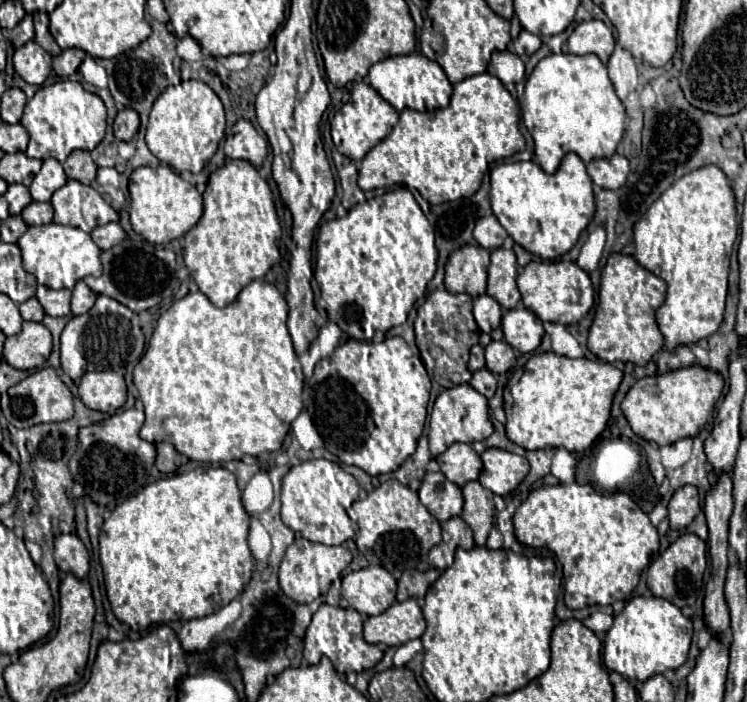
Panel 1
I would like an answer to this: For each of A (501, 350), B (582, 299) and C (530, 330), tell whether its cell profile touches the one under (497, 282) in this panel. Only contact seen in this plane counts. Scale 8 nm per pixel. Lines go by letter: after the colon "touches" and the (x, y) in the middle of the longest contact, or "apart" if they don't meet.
A: apart
B: touches (517, 286)
C: touches (513, 308)

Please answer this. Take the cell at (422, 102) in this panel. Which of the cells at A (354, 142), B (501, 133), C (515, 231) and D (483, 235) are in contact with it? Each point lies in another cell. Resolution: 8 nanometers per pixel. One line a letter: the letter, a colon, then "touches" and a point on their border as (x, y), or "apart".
A: touches (381, 96)
B: touches (434, 109)
C: apart
D: apart

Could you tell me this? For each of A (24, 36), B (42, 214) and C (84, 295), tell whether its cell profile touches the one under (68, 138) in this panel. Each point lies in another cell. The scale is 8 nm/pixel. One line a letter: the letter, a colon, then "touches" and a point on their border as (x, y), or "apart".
A: apart
B: apart
C: apart

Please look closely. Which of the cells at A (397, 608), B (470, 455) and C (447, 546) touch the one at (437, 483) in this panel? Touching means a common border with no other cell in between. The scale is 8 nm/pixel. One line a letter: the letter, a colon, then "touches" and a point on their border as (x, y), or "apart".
A: apart
B: touches (449, 480)
C: touches (451, 517)

